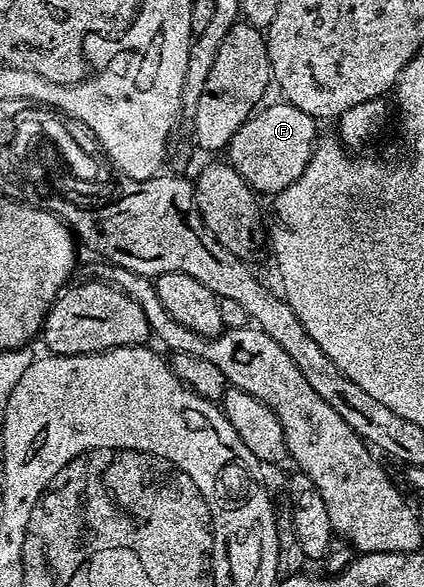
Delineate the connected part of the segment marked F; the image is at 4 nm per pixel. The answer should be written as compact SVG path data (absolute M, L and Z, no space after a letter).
M278 102L269 107L264 106L246 120L225 148L230 165L256 192L263 195L279 195L310 168L317 135L316 118L289 102Z

